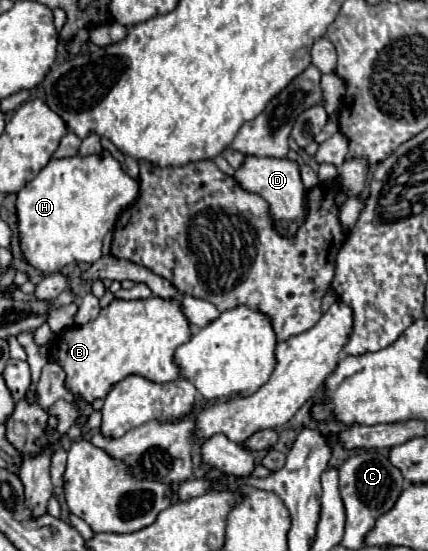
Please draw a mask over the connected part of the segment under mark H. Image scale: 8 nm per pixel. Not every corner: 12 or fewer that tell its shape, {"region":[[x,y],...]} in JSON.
{"region":[[107,151],[17,193],[23,261],[95,263],[139,183]]}

